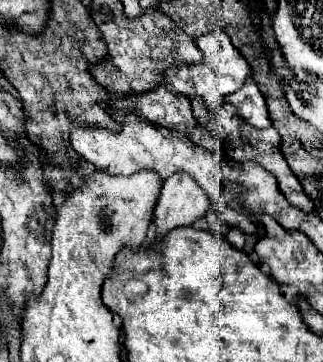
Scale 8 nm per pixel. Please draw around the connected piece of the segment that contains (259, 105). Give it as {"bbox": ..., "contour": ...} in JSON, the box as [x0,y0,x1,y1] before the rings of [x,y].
{"bbox":[226,82,272,130],"contour":[[[254,82],[244,84],[244,88],[230,94],[226,100],[236,108],[238,116],[246,120],[250,126],[260,128],[260,130],[272,126],[272,120],[266,108],[266,100]]]}

